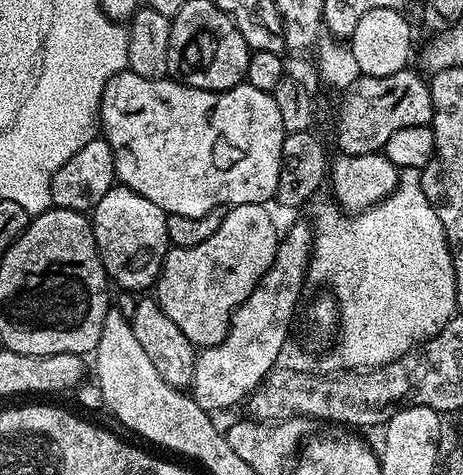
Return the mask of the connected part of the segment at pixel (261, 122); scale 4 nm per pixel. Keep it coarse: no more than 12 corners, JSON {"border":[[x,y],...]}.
{"border":[[118,73],[98,128],[168,216],[275,197],[282,114]]}

